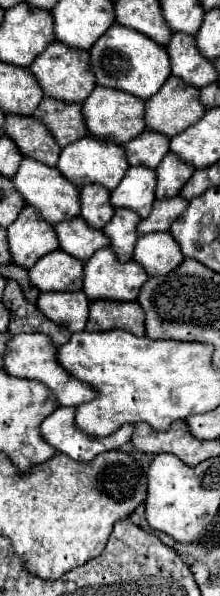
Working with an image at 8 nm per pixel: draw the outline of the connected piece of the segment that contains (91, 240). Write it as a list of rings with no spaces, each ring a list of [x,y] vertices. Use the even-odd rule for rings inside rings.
[[[79,217],[57,223],[55,233],[59,239],[59,249],[81,261],[109,245],[109,239],[103,235],[103,231],[87,227],[87,223],[83,223]]]

